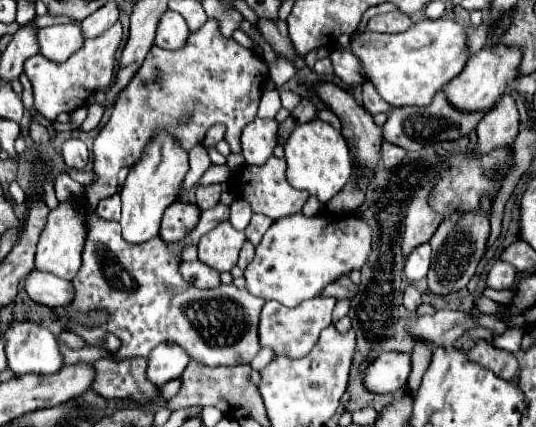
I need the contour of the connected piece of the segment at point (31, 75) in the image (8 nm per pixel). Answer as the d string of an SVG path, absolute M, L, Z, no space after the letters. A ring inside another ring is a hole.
M121 22L113 24L105 34L97 38L85 40L83 48L77 50L67 62L57 64L41 54L31 56L25 62L25 74L33 84L33 96L35 96L35 110L43 114L47 120L55 120L61 112L73 112L79 106L87 104L87 98L95 94L97 90L103 90L113 80L113 68L115 68L115 52L123 38L123 26Z

